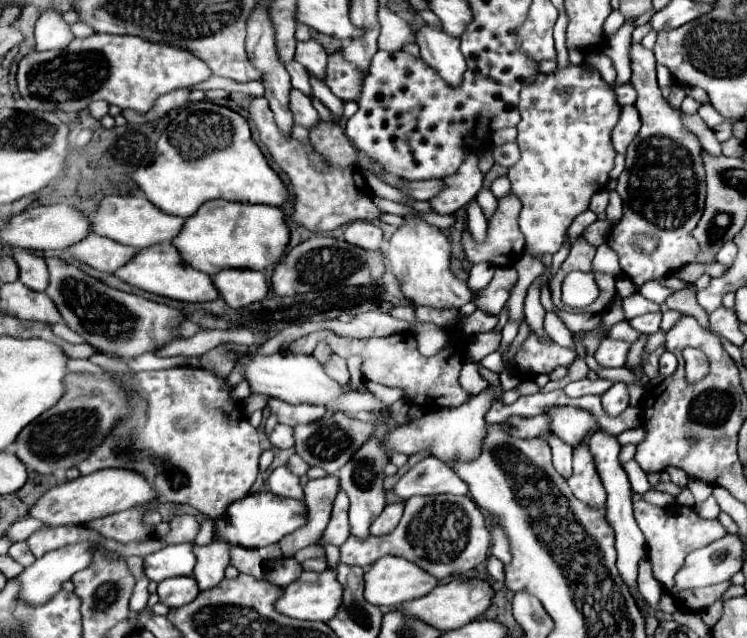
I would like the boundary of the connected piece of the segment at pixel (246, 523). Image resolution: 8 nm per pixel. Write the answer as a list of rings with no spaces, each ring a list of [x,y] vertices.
[[[270,491],[266,493],[254,493],[244,497],[242,501],[236,501],[228,507],[228,511],[222,515],[222,519],[214,521],[214,533],[222,537],[224,541],[230,541],[230,545],[242,545],[242,547],[266,547],[272,543],[278,543],[282,537],[294,533],[306,523],[306,505],[298,499],[278,497]]]

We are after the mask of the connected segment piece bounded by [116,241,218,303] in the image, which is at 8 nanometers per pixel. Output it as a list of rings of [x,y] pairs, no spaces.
[[[170,241],[152,245],[150,249],[142,249],[128,265],[118,269],[116,275],[134,287],[140,287],[144,291],[164,295],[170,299],[186,301],[186,303],[204,303],[204,301],[218,299],[218,291],[214,289],[212,277],[202,271],[196,271],[186,261],[182,261],[178,249]]]

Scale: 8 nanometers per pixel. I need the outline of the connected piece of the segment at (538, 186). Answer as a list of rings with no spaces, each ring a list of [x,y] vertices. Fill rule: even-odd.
[[[570,65],[570,67],[566,67],[566,69],[556,69],[554,73],[546,73],[546,75],[540,73],[538,79],[536,79],[532,85],[524,85],[524,89],[520,91],[520,115],[522,115],[522,119],[520,119],[520,123],[518,123],[518,127],[516,127],[516,129],[518,129],[518,139],[516,139],[516,143],[518,143],[518,147],[520,147],[522,159],[508,171],[508,179],[510,179],[510,183],[512,183],[512,193],[522,201],[520,229],[522,229],[522,233],[524,233],[524,237],[526,237],[526,253],[530,253],[532,257],[540,257],[542,253],[556,253],[556,251],[562,247],[562,243],[564,243],[566,229],[570,227],[572,219],[574,219],[576,215],[580,215],[582,211],[588,209],[590,199],[592,199],[594,193],[606,189],[606,185],[608,185],[608,181],[610,181],[610,171],[612,171],[612,167],[614,167],[614,157],[616,157],[616,151],[614,151],[614,147],[612,147],[612,129],[614,129],[616,123],[618,123],[620,111],[622,111],[622,109],[620,109],[620,105],[618,105],[618,101],[616,101],[614,89],[612,89],[608,83],[602,81],[602,77],[600,77],[600,73],[598,73],[596,69],[586,67],[586,65]],[[526,231],[554,231],[554,239],[550,239],[550,235],[536,235],[536,233],[526,233]]]

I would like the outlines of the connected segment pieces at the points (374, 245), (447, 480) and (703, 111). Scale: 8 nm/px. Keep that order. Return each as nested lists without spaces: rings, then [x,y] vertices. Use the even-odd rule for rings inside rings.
[[[354,221],[346,227],[344,239],[356,247],[374,251],[374,249],[380,249],[384,237],[382,237],[382,229],[378,225],[370,223],[370,221]]]
[[[424,457],[396,481],[392,491],[400,501],[408,501],[414,495],[466,495],[468,485],[444,461]]]
[[[702,105],[702,107],[698,109],[698,115],[708,123],[708,127],[714,127],[714,125],[726,121],[726,119],[724,119],[712,105]]]

